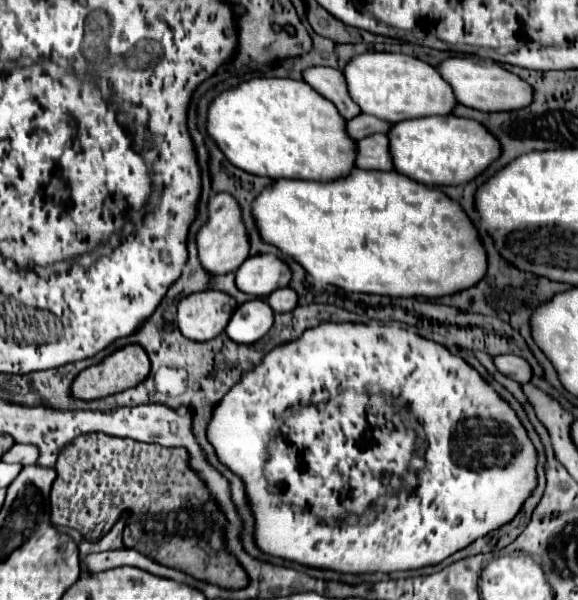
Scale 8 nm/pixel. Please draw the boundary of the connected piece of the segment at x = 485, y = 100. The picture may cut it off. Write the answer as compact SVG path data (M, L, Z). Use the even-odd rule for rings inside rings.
M448 58L438 66L438 70L452 84L458 102L468 108L500 112L520 110L520 106L528 106L528 102L532 102L532 86L490 58Z

